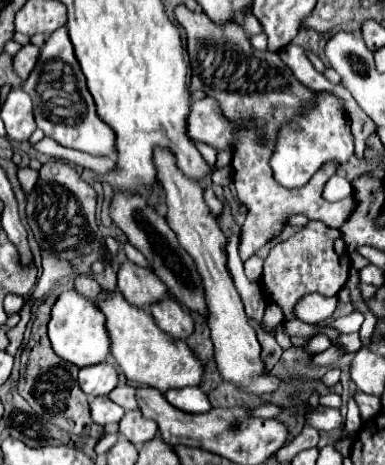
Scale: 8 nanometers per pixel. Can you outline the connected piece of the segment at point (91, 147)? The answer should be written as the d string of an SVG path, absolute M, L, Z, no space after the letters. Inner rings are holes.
M60 28L58 32L50 34L46 44L42 46L38 66L30 74L30 78L24 82L22 90L30 94L30 98L34 102L36 124L38 124L38 128L44 130L44 134L48 138L56 140L60 146L82 150L82 152L88 152L92 156L116 156L116 134L96 114L94 98L84 84L86 84L86 78L84 78L80 64L74 56L72 42L68 38L68 30ZM52 64L62 64L62 66L52 66ZM46 90L52 92L52 98L50 98L52 102L44 98ZM54 98L60 98L60 104L54 102Z

